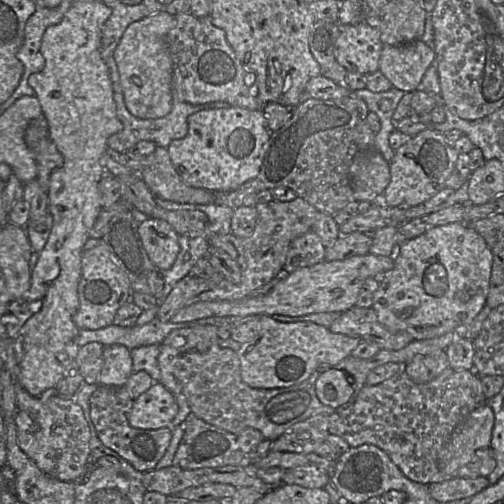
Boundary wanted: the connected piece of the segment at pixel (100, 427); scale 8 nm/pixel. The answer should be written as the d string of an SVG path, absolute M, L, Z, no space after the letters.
M99 385L90 397L91 419L103 444L117 452L137 471L145 473L155 469L164 457L172 439L172 428L144 430L129 423L129 414L134 405L126 386Z

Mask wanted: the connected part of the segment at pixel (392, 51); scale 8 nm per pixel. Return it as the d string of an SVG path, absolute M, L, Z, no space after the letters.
M421 39L399 46L384 44L379 70L395 88L414 92L435 58L434 49Z

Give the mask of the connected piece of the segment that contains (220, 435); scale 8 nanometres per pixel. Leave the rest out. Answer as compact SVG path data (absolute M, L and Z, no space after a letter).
M193 412L184 422L183 430L184 436L174 457L173 466L184 470L251 465L247 464L250 453L265 439L263 434L255 428L247 428L240 433L231 433L205 422Z

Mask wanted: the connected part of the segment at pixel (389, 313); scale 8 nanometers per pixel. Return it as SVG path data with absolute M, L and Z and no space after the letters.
M467 223L430 228L400 245L394 267L381 275L372 309L391 332L406 332L414 340L439 337L470 323L486 305L493 256L485 239Z

